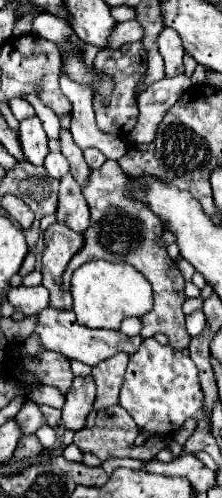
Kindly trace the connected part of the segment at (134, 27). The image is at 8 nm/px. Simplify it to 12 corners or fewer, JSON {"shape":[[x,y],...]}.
{"shape":[[137,20],[121,22],[107,48],[141,40],[143,26]]}

